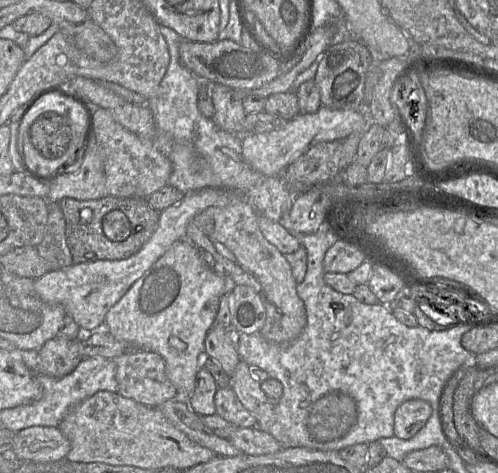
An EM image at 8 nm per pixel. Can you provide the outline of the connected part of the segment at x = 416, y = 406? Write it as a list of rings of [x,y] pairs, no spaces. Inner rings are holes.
[[[422,399],[403,402],[394,417],[394,436],[401,439],[414,437],[425,426],[432,414],[431,405]]]

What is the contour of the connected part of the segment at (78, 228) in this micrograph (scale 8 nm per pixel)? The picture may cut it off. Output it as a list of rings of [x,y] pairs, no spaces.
[[[106,195],[98,199],[79,200],[62,198],[59,201],[66,222],[66,241],[73,264],[100,260],[125,259],[138,252],[155,231],[160,212],[153,209],[145,198],[124,198]]]

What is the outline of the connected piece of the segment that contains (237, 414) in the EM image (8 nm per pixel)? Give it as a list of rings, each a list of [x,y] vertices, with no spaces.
[[[231,387],[218,388],[215,394],[216,414],[236,427],[251,428],[257,425],[256,418],[242,405]]]

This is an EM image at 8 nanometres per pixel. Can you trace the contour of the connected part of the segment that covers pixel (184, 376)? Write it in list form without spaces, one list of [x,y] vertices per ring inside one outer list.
[[[188,239],[180,240],[175,242],[111,307],[106,314],[105,323],[108,332],[118,340],[137,350],[152,351],[161,355],[165,361],[167,377],[177,390],[177,397],[188,399],[189,404],[198,371],[208,356],[204,353],[205,338],[215,324],[220,299],[229,287],[227,276],[221,270],[211,267],[204,260],[199,248]]]

